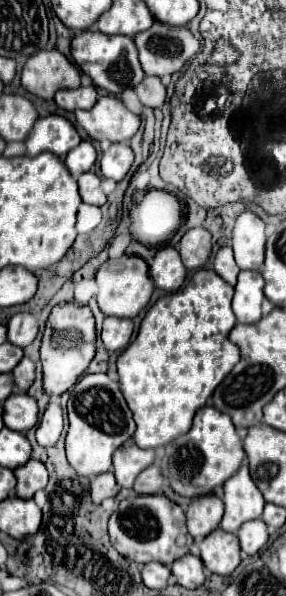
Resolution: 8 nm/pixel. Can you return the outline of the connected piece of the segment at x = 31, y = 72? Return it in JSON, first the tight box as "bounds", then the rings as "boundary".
{"bounds":[22,50,80,100],"boundary":[[[42,50],[28,58],[22,68],[22,86],[44,100],[52,100],[56,90],[78,88],[80,72],[58,50]]]}

